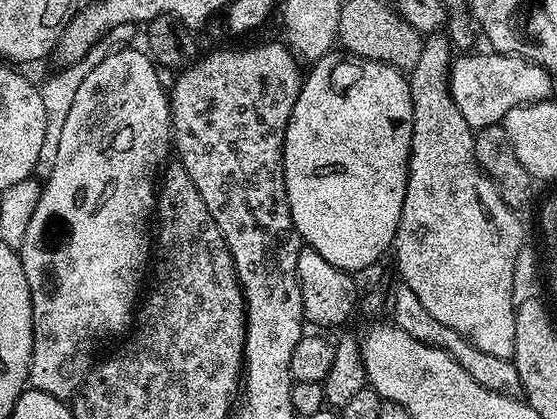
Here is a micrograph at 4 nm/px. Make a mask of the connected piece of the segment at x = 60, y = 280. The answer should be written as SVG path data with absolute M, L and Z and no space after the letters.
M127 45L122 49L111 49L103 56L103 60L89 75L85 78L85 81L78 86L77 93L74 94L73 105L70 106L69 115L65 120L65 125L62 126L61 141L58 142L57 161L53 164L53 171L49 174L47 179L42 180L41 190L39 192L39 200L37 201L37 209L33 209L33 217L29 217L29 230L25 233L25 241L22 247L18 248L19 259L23 263L25 269L25 281L29 281L29 289L31 290L31 304L33 305L33 353L31 354L31 373L29 376L29 383L36 391L44 391L49 393L53 397L62 399L64 401L70 400L72 396L76 394L82 388L83 382L87 380L87 376L91 374L93 370L93 358L91 354L95 351L95 346L98 345L99 339L103 339L106 335L115 335L118 331L126 332L133 323L133 312L137 307L137 300L139 295L139 282L143 279L143 270L147 267L147 258L152 258L153 255L153 239L147 236L147 222L152 222L153 212L157 207L157 180L160 178L161 172L164 170L165 164L168 162L167 154L170 156L173 151L173 136L171 133L171 101L169 98L168 88L163 87L163 83L159 80L160 72L157 70L156 64L153 62L150 54L144 53L142 50L134 51L134 46Z

